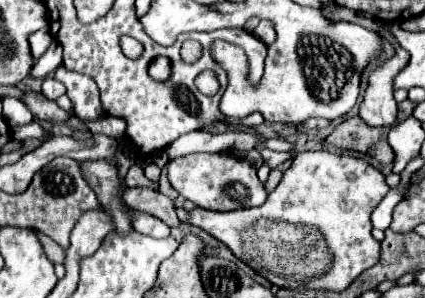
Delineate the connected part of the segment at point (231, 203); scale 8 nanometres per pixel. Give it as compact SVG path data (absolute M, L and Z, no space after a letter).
M191 153L177 157L169 161L169 181L179 195L193 201L197 207L211 211L255 207L267 199L265 185L257 177L257 169L249 161L229 153Z

